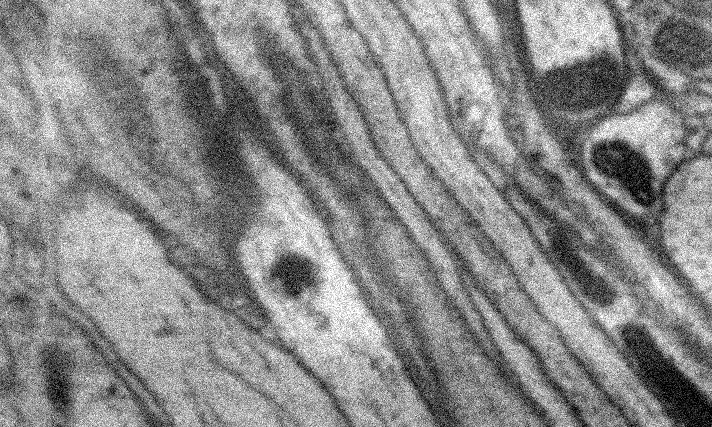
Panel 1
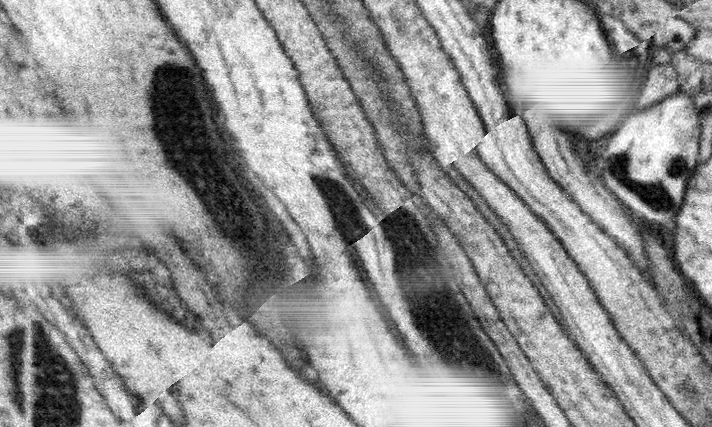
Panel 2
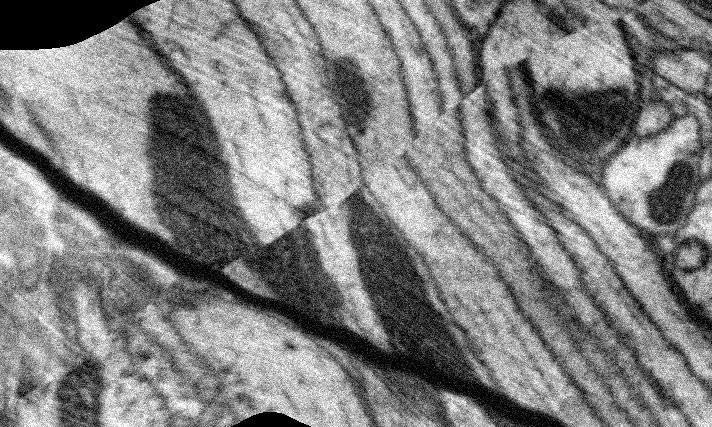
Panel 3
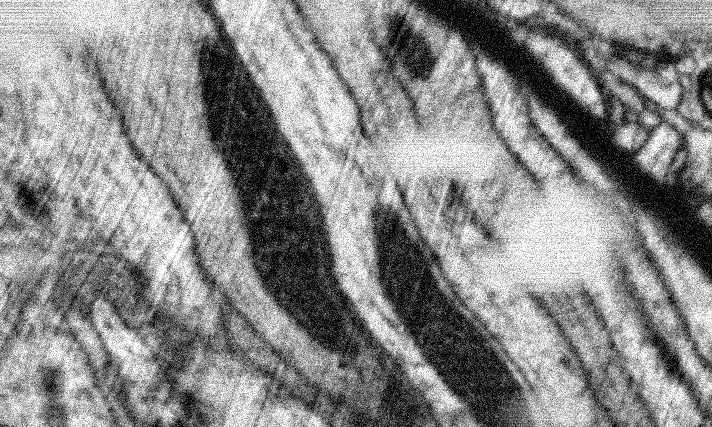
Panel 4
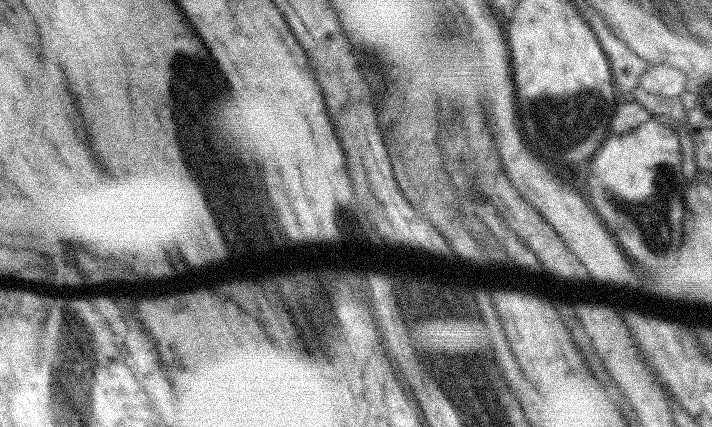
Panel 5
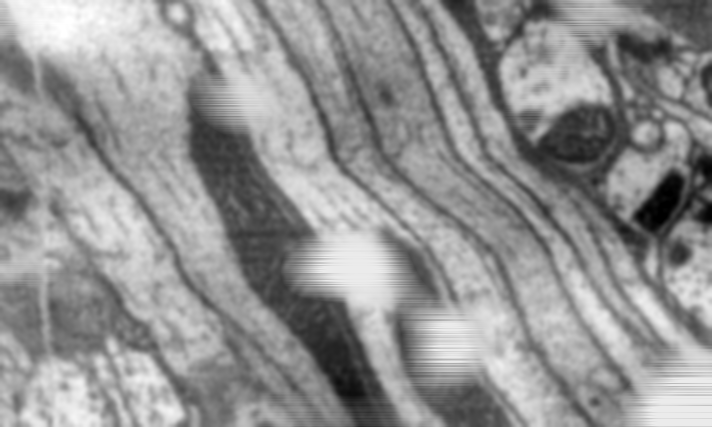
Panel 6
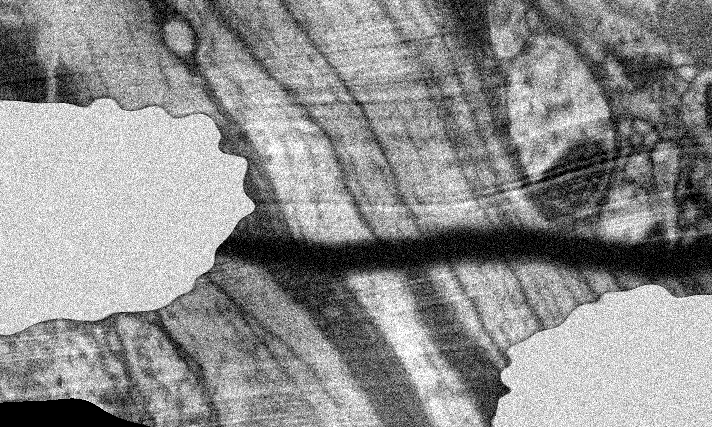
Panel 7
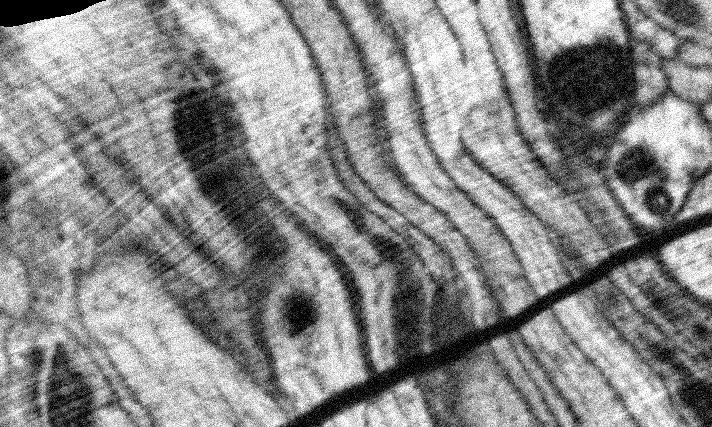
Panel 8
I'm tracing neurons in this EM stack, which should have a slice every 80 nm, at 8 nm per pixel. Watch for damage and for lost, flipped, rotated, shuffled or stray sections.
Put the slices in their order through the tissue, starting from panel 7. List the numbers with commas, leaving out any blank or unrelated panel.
7, 6, 4, 3, 5, 2, 8, 1

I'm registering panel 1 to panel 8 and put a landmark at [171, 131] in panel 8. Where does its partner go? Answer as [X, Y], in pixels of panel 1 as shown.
[173, 104]

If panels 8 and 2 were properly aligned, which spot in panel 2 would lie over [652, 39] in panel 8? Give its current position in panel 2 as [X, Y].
[677, 35]

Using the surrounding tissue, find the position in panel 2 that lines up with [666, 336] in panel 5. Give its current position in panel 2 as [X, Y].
[672, 367]

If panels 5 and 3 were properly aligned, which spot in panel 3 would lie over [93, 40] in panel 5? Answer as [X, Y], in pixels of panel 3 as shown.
[57, 82]

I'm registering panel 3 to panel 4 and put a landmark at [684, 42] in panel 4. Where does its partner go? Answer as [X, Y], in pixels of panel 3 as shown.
[711, 34]

